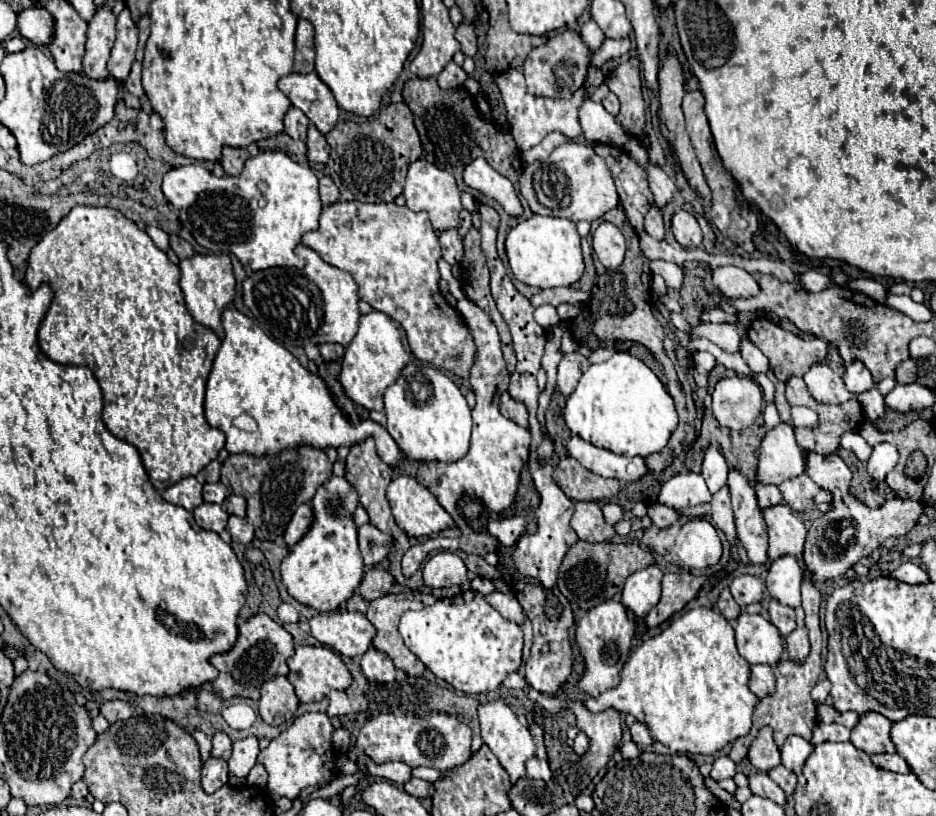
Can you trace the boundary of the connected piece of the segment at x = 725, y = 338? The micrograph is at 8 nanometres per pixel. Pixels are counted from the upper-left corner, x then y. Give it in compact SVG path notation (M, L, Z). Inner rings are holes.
M672 313L670 319L672 319L672 325L676 329L684 331L688 339L706 337L712 343L716 343L720 349L724 349L726 353L736 353L740 339L746 335L746 327L742 327L740 323L736 323L736 325L726 325L726 323L724 325L712 325L712 323L708 323L708 327L706 325L690 325L678 313Z

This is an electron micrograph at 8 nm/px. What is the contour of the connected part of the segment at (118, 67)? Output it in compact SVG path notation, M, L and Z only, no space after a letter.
M126 7L117 16L116 31L112 57L108 59L108 71L110 71L110 77L124 81L134 63L134 53L136 53L136 43L138 43L138 27L130 19L130 11Z

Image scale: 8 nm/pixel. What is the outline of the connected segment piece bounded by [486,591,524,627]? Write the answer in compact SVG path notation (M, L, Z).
M494 591L490 595L486 595L486 599L490 601L490 605L502 615L506 617L508 621L514 621L522 627L524 623L524 609L522 605L518 603L516 595L514 593L500 593L500 591Z

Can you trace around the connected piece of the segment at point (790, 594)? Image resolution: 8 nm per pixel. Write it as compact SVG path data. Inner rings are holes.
M792 555L778 557L770 563L766 587L770 595L784 605L798 607L800 605L800 583L802 583L802 567Z

